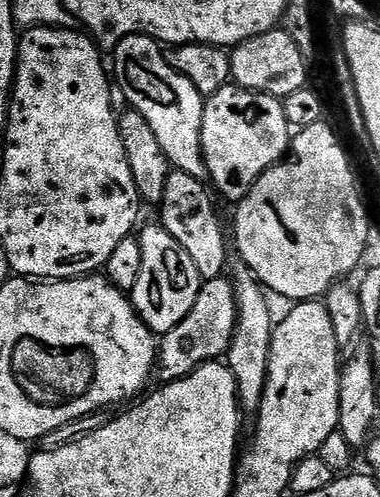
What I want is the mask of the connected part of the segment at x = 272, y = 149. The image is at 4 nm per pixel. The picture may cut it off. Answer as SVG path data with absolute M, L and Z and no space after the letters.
M230 85L223 89L219 89L219 93L215 93L214 95L210 95L206 98L205 108L203 109L203 133L201 136L203 137L203 155L205 157L205 164L209 170L208 182L212 184L215 191L215 186L217 186L218 192L216 191L216 194L218 196L221 194L223 198L230 199L230 204L233 205L236 205L240 203L241 200L245 199L247 197L247 193L251 193L251 189L255 185L255 181L259 181L259 177L262 173L267 169L277 166L277 164L282 162L282 160L284 160L291 151L291 128L287 121L287 117L283 113L282 100L276 95L265 95L261 91L244 91L242 87L236 85Z

